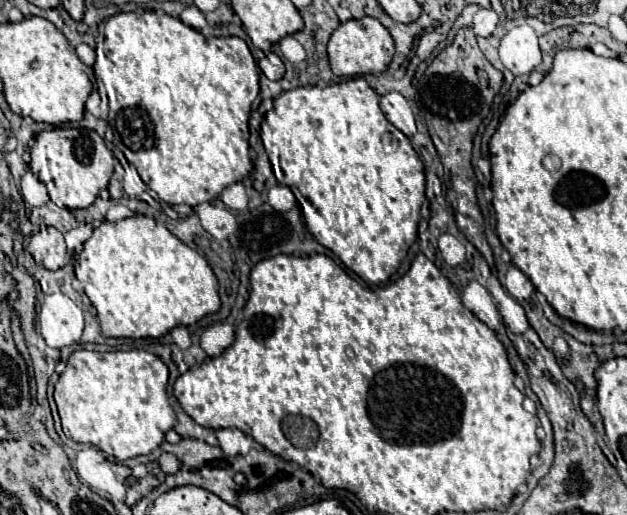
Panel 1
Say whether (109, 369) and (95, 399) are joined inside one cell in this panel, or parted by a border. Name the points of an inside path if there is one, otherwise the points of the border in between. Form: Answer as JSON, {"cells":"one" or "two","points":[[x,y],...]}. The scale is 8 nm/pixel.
{"cells":"one","points":[[104,391],[95,397]]}

